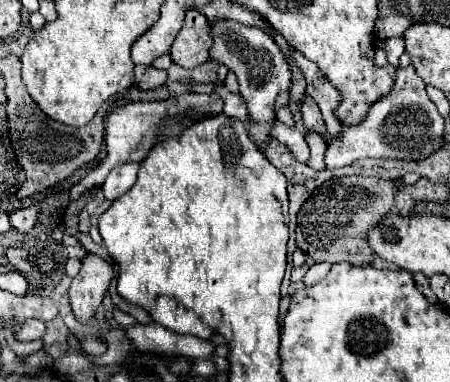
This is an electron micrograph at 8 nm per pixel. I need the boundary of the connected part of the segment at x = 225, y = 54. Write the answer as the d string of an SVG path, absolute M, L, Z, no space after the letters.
M211 20L211 38L213 46L209 58L235 72L239 80L239 92L249 112L249 136L259 148L263 148L263 144L273 138L271 128L276 121L274 104L277 94L289 90L291 86L291 70L283 58L283 52L265 30L245 26L235 20Z

